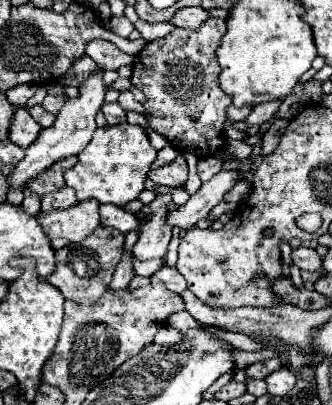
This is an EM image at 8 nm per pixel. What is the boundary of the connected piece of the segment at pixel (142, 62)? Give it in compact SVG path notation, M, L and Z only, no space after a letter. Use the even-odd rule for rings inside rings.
M208 18L204 26L196 30L176 28L166 38L154 40L134 60L132 84L146 94L144 108L148 110L148 124L160 132L174 148L182 152L194 152L198 158L216 156L224 144L222 134L226 122L226 108L230 106L228 94L224 94L216 82L220 66L216 62L216 50L226 34L226 20Z

